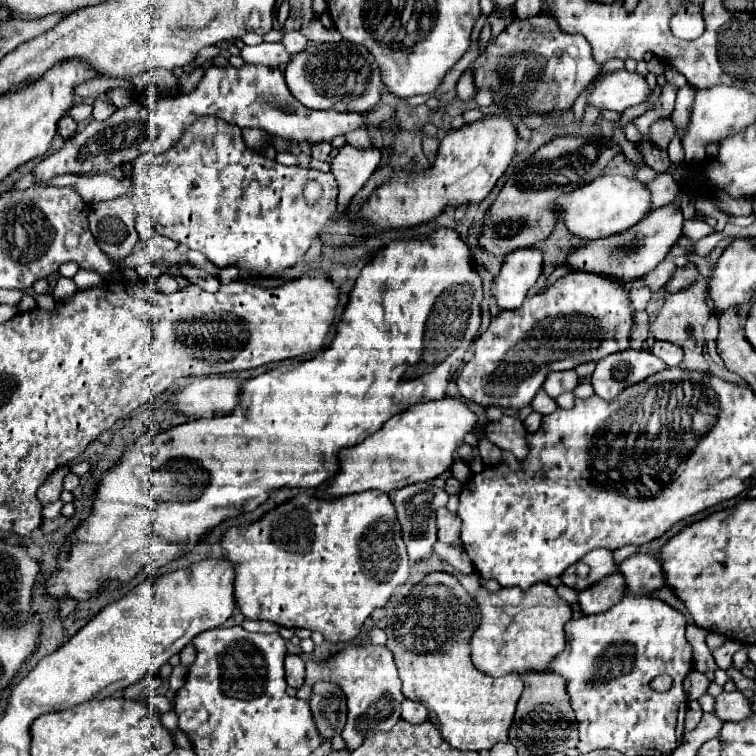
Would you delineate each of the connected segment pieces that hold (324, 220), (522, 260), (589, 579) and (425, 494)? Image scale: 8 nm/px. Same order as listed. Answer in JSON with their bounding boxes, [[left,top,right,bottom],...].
[[131,115,363,277],[493,247,543,309],[563,549,619,591],[391,481,449,563]]

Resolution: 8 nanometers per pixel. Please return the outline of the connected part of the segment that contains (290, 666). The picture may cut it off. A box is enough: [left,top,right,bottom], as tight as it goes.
[285,655,305,687]

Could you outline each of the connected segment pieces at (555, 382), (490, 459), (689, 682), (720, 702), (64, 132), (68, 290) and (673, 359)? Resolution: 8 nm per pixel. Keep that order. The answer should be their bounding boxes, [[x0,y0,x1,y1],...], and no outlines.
[[543,371,579,399],[479,439,503,465],[683,669,709,701],[715,691,751,721],[57,115,77,139],[52,277,73,300],[651,341,685,367]]

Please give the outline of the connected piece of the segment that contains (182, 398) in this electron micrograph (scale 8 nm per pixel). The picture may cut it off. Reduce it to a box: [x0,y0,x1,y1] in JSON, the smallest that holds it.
[177,377,243,417]

